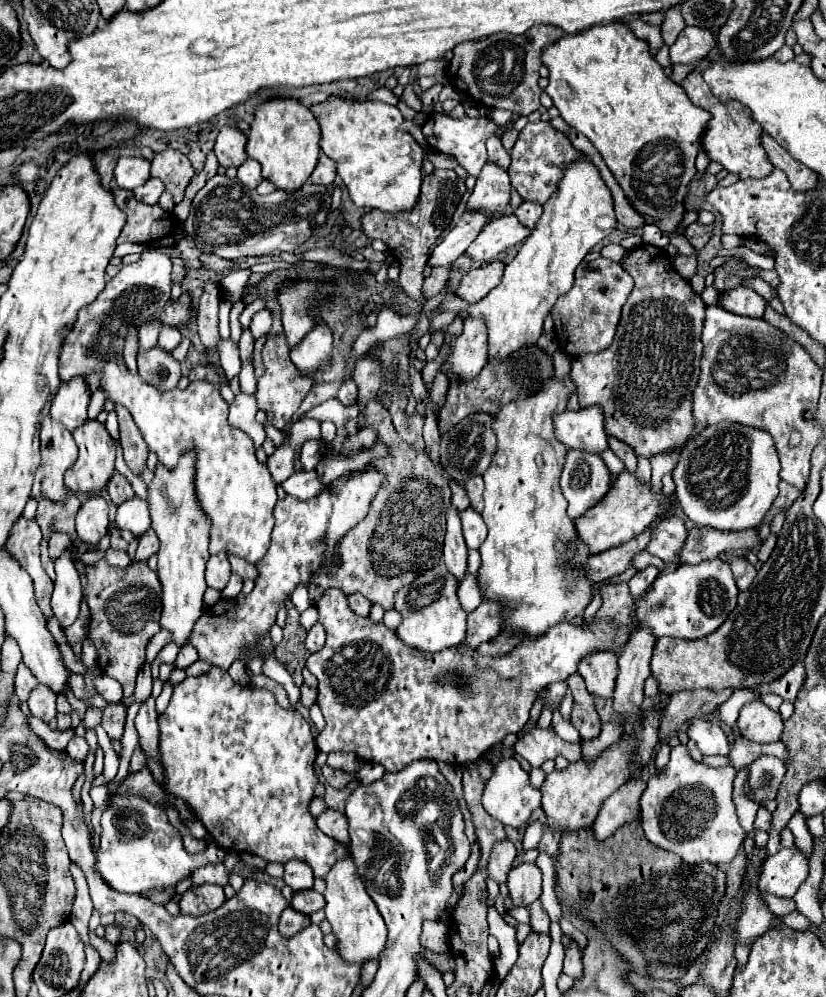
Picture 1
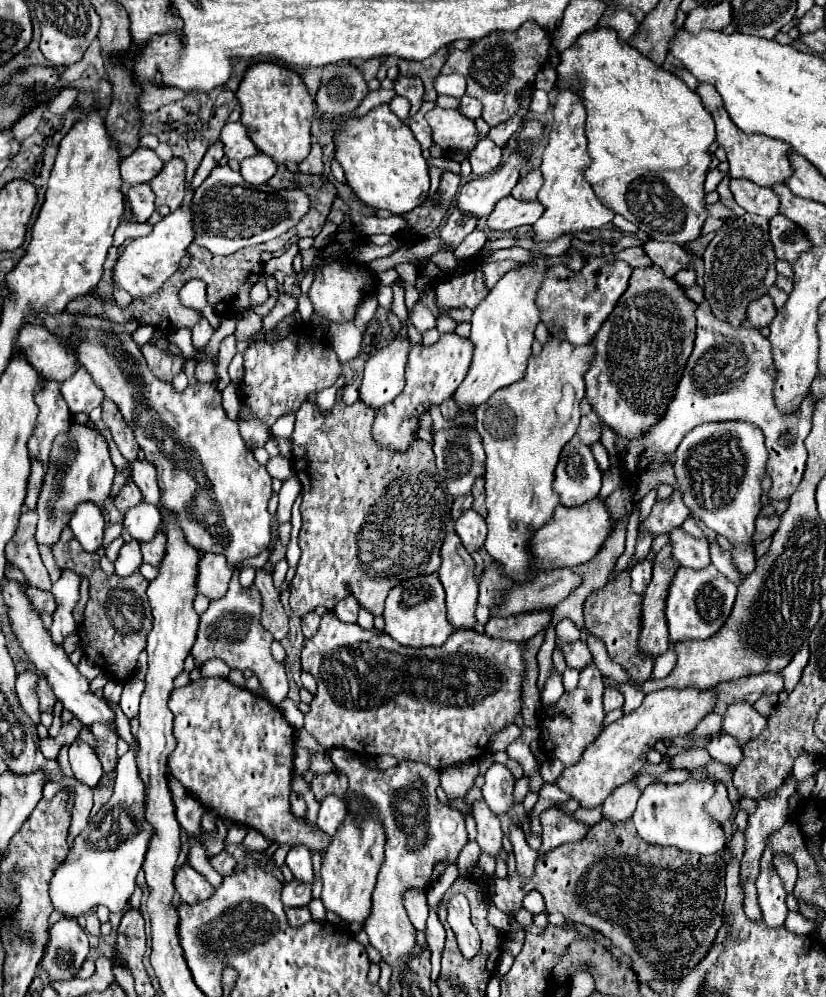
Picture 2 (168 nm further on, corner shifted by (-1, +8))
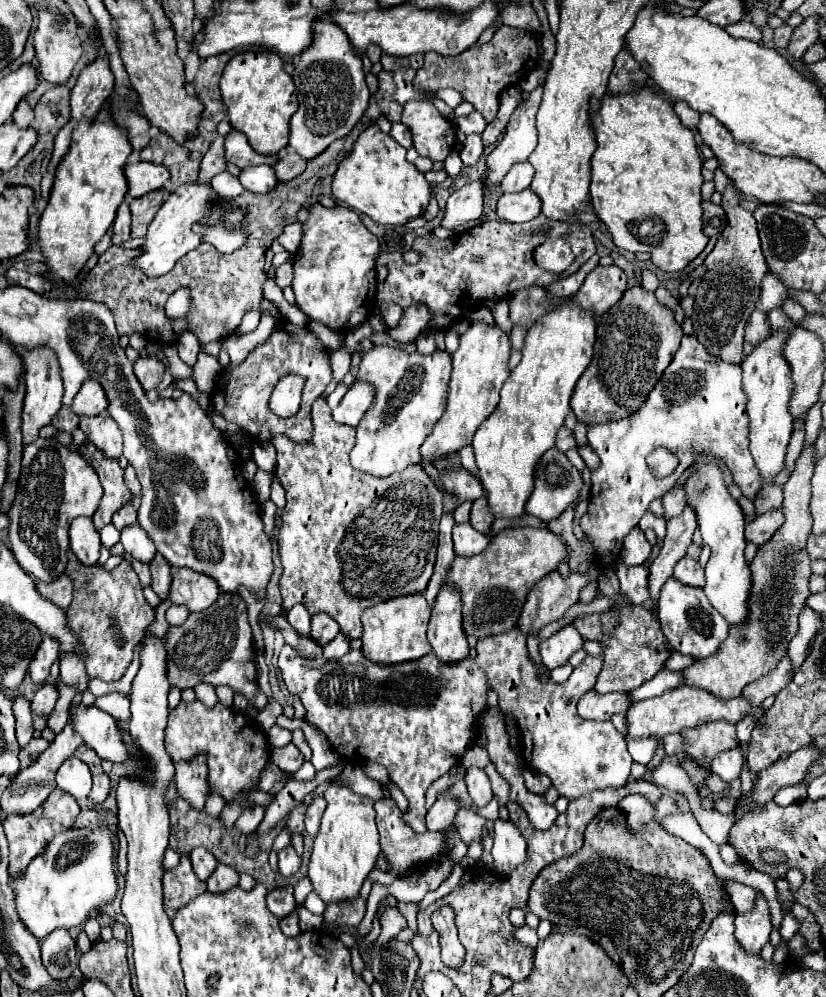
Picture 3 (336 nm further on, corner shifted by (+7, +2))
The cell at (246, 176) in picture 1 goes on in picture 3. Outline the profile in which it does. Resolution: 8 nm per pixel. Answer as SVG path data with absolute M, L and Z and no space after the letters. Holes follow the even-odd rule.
M268 164L250 166L250 168L242 170L240 182L248 192L254 192L254 194L268 194L278 184L278 180L274 176L274 168Z

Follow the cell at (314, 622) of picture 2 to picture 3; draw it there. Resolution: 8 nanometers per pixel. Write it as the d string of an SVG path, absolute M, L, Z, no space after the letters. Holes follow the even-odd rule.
M296 604L294 608L290 608L288 614L286 614L286 618L288 618L288 622L292 624L292 628L300 636L308 636L308 632L310 632L310 614L308 614L308 610L302 604Z

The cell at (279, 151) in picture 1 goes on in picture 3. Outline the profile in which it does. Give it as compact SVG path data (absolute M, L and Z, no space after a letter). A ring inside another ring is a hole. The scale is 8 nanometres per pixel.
M240 52L228 64L220 78L222 100L228 108L228 120L234 130L246 134L250 146L262 154L278 154L288 146L288 120L298 108L292 78L282 68L282 58L274 52Z

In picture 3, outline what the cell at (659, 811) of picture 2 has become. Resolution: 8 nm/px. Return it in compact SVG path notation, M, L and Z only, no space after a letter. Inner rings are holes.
M630 794L622 798L620 808L626 812L628 826L632 830L644 830L646 822L654 818L654 806L644 796L638 796L638 794Z

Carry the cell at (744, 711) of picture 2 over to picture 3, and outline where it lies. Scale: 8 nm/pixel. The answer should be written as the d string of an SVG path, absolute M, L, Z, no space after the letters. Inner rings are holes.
M724 720L684 730L680 732L680 736L686 742L686 754L704 770L710 770L710 764L716 754L738 746L736 726Z

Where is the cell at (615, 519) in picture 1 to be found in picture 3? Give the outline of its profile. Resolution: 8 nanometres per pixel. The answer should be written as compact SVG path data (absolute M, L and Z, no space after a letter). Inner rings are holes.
M506 528L506 530L498 532L494 536L494 540L490 540L490 544L484 552L480 552L476 556L468 556L468 558L456 556L448 568L446 584L456 586L462 594L462 628L464 628L466 636L484 638L484 636L502 634L502 632L516 628L522 606L524 606L524 598L532 590L532 584L536 584L536 580L542 580L548 572L556 570L556 566L560 562L566 562L566 558L568 558L568 550L566 550L564 542L560 540L560 536L552 534L548 528L544 528L544 530Z

